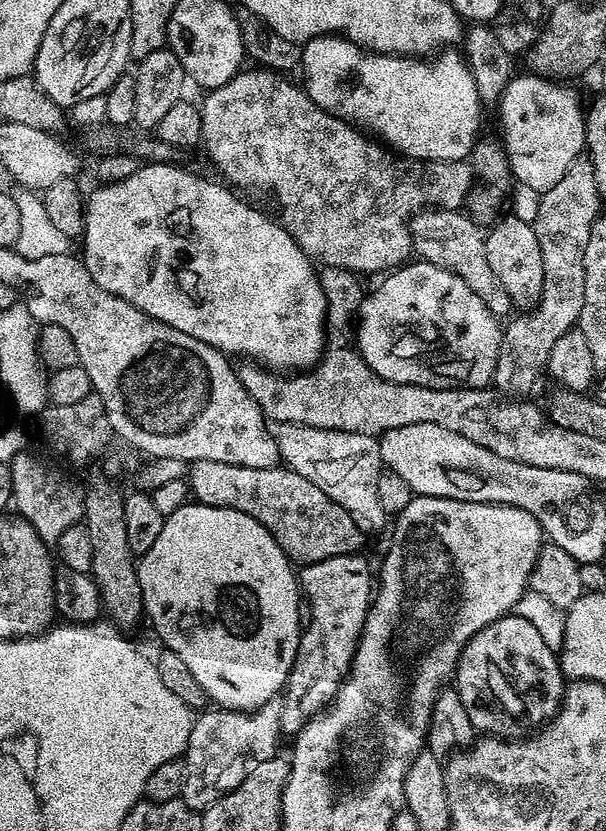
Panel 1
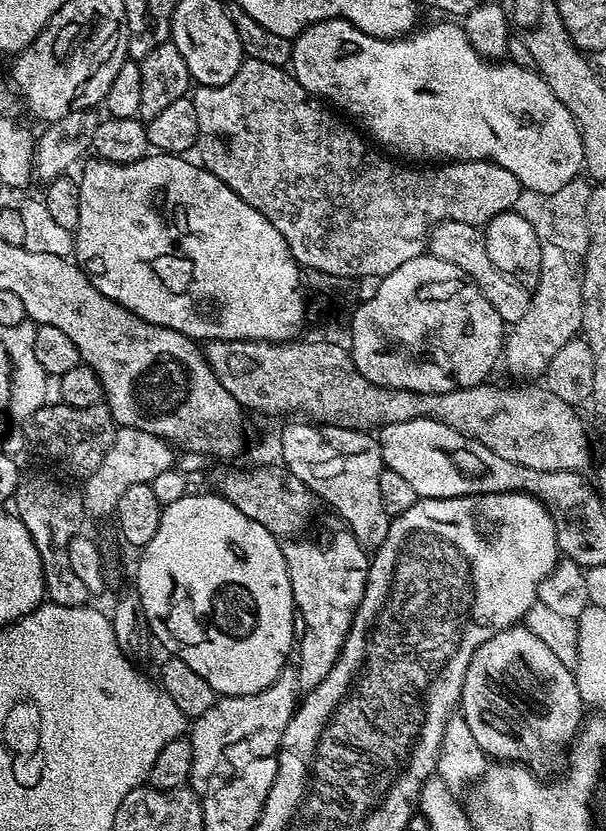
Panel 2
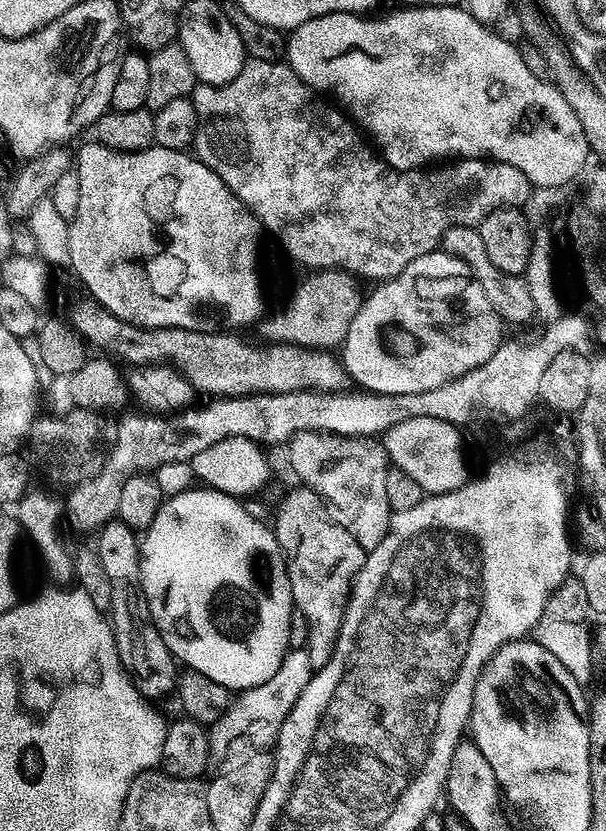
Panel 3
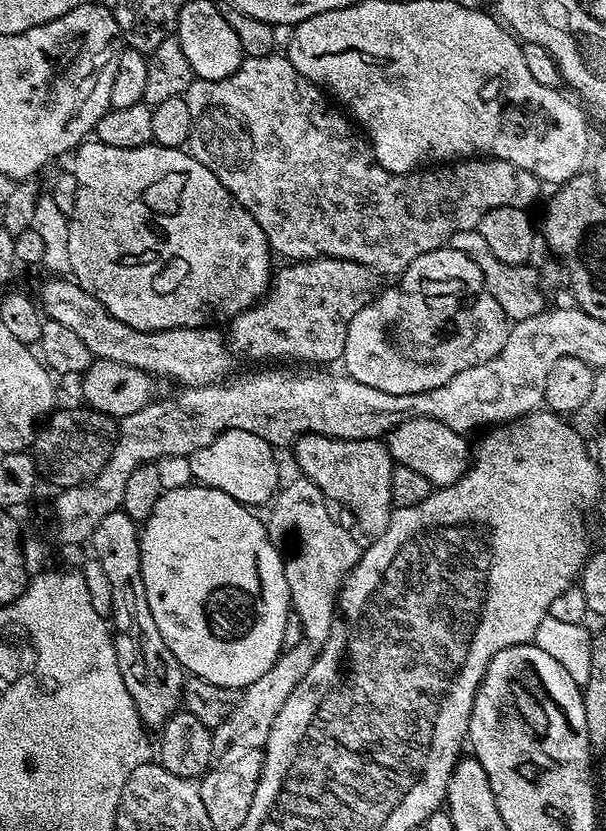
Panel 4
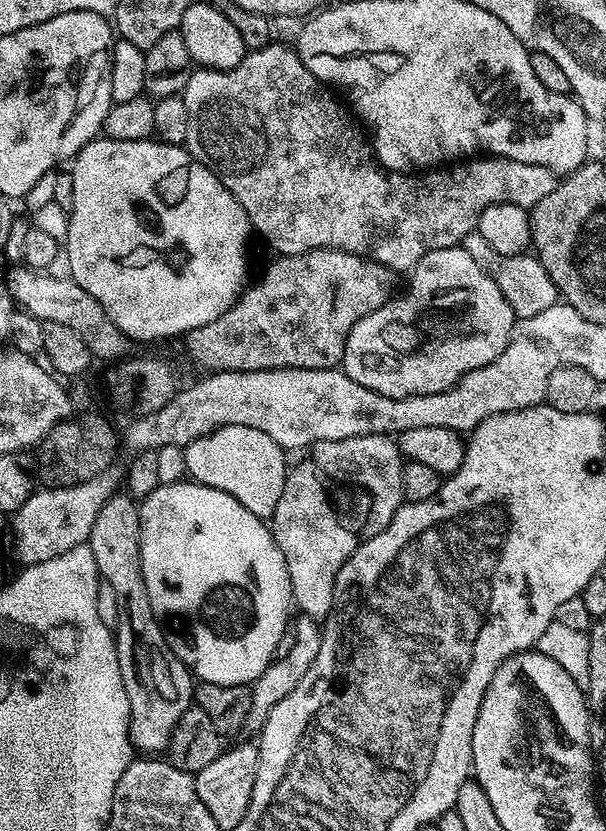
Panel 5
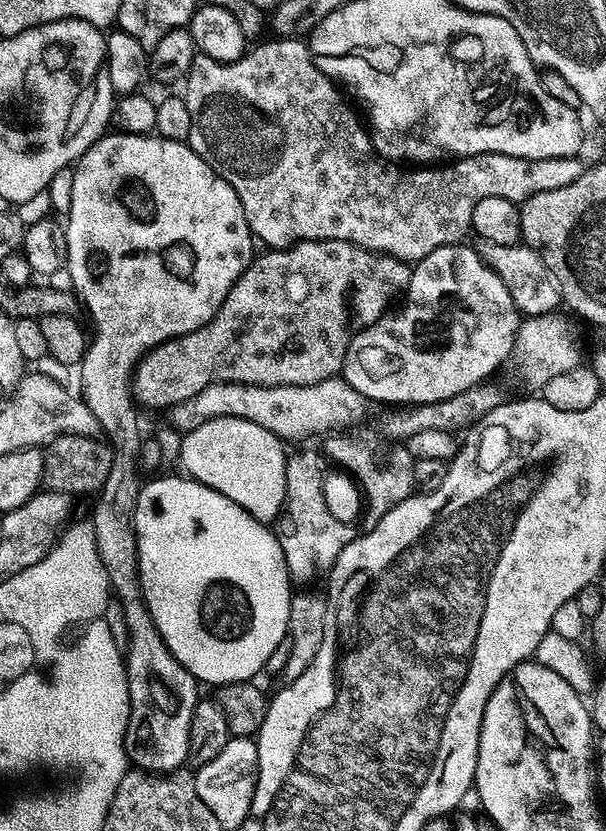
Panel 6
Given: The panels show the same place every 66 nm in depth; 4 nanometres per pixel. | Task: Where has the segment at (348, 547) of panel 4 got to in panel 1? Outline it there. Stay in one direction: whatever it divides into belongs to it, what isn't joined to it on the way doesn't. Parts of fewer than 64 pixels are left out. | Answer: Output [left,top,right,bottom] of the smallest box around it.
[280,554,374,738]

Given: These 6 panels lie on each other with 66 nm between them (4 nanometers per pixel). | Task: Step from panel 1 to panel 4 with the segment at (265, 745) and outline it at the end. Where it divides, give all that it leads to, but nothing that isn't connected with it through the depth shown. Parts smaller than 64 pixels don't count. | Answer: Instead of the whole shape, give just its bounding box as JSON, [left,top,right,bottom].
[212,642,314,765]

